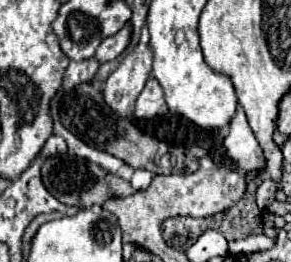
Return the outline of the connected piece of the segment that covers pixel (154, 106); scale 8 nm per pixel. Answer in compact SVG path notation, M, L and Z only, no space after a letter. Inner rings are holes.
M149 76L143 92L139 94L137 98L137 104L135 104L135 116L137 118L157 118L157 116L165 116L167 114L167 104L163 100L163 90L161 90L161 84Z

